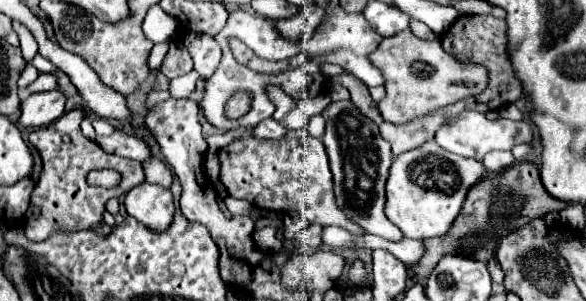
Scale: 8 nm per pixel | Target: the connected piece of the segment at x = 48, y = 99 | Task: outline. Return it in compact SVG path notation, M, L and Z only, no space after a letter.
M61 90L37 92L21 102L21 118L19 124L25 128L49 126L55 122L65 110L65 94Z

